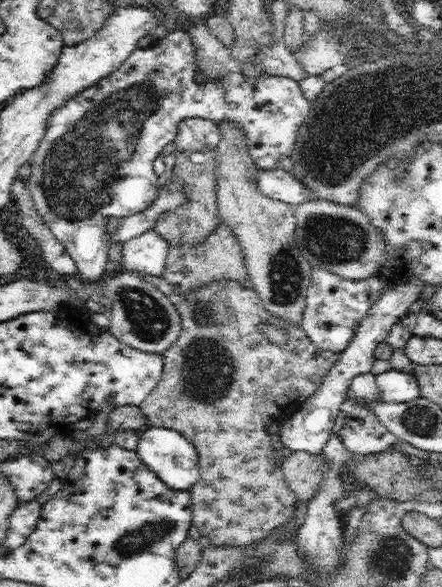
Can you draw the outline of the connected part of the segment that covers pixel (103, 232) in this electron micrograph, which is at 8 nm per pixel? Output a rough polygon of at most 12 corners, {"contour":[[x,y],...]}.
{"contour":[[184,29],[48,117],[26,183],[86,284],[186,118],[290,157],[299,82],[197,83]]}

